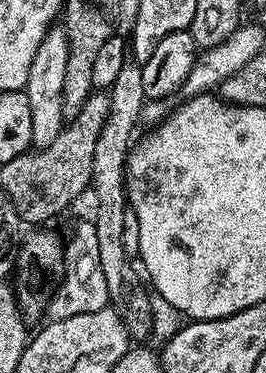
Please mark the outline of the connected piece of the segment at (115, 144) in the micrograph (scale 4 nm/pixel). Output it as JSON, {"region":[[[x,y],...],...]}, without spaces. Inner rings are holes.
{"region":[[[127,60],[124,68],[120,68],[120,73],[116,75],[116,84],[112,84],[108,91],[110,99],[110,108],[108,110],[108,120],[104,128],[100,130],[100,140],[96,140],[96,156],[92,156],[92,176],[90,177],[90,186],[92,194],[94,190],[94,202],[98,207],[94,210],[92,221],[96,228],[96,241],[100,247],[100,268],[104,271],[104,280],[107,281],[109,309],[115,310],[124,324],[124,328],[130,333],[131,339],[146,340],[151,337],[153,326],[153,310],[150,304],[152,297],[147,283],[138,279],[138,274],[134,271],[135,263],[124,252],[123,229],[124,212],[128,208],[126,200],[126,159],[130,157],[134,129],[140,126],[142,119],[142,109],[147,104],[147,98],[144,96],[144,76],[142,67],[133,60]]]}

